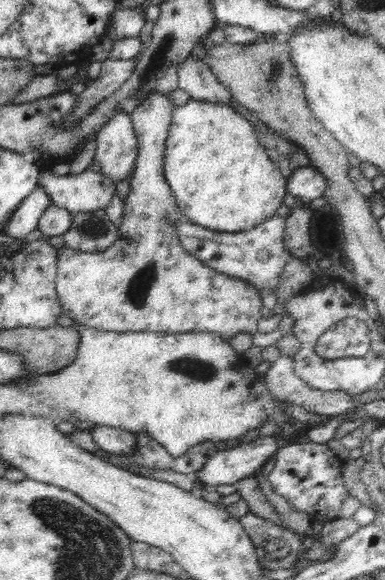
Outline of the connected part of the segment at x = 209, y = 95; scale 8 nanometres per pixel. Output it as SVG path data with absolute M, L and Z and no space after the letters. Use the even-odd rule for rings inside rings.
M187 57L179 65L178 87L187 91L193 100L207 101L231 107L231 101L236 101L231 90L225 87L210 67L202 60Z

